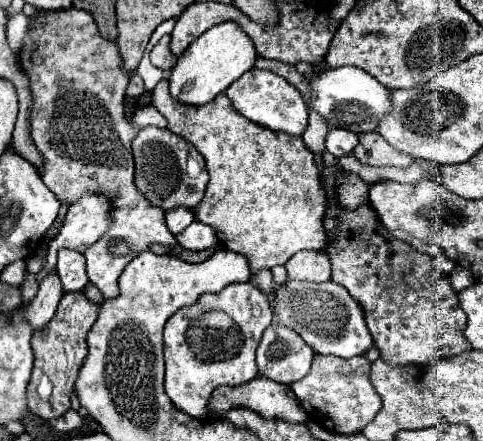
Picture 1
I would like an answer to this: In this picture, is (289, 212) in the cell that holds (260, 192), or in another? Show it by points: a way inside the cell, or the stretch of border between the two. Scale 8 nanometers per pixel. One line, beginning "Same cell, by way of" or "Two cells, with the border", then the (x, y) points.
Same cell, by way of (269, 214)

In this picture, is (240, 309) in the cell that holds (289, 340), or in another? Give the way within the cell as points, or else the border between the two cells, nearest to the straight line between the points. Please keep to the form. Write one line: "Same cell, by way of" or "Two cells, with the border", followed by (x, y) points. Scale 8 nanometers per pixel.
Two cells, with the border (259, 375), (259, 370), (256, 362), (256, 350), (260, 345), (263, 333), (266, 331), (266, 328), (268, 328), (268, 326), (272, 323), (274, 314)

